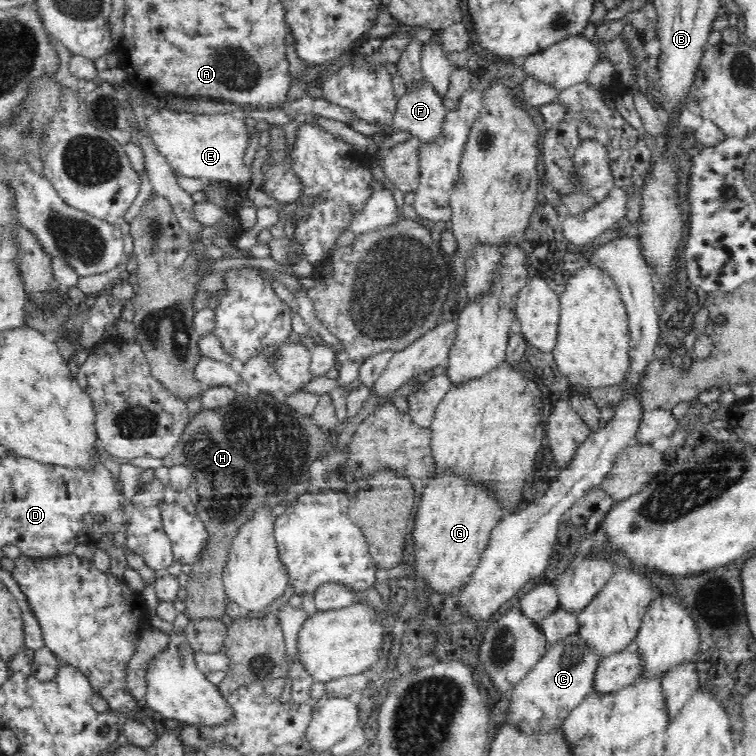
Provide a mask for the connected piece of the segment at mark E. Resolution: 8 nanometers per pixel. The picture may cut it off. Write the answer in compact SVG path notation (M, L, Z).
M150 109L146 117L146 130L178 174L203 181L227 181L234 188L250 186L250 169L243 163L250 137L243 116Z

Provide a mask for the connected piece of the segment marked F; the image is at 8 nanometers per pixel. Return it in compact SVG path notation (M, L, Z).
M424 77L420 82L413 84L411 91L406 91L398 100L398 108L394 116L394 132L408 131L414 137L418 137L422 143L432 142L439 135L442 122L445 117L446 107L443 100L436 93L436 89L430 86L430 82Z

